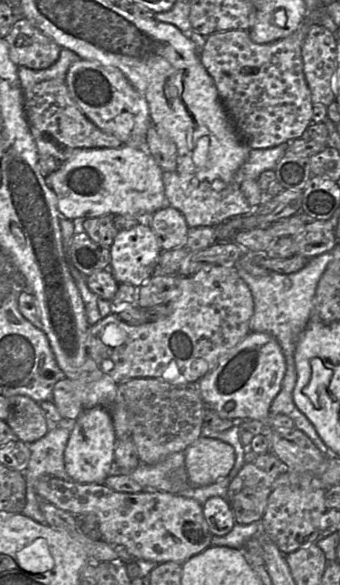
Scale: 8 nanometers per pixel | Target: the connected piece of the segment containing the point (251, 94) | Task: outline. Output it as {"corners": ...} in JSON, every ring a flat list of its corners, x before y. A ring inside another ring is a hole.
{"corners":[[306,17,291,35,267,43,254,43,248,30,216,32,206,37,201,63,214,81,220,100,241,140,250,149,266,149,299,139,312,123,311,93,304,73,301,48,311,24]]}

